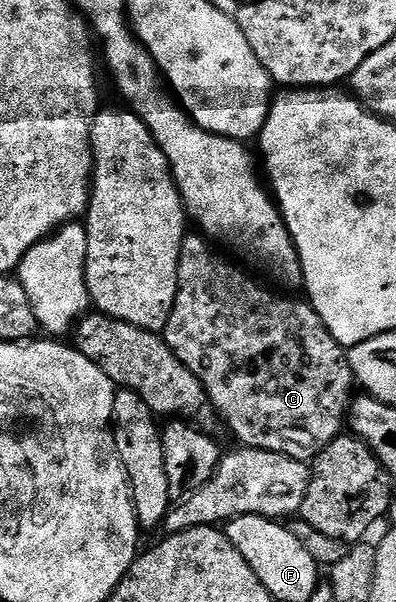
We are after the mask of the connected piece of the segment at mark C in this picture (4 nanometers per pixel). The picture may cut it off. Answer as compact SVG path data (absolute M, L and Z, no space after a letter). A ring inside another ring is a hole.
M190 232L181 244L179 251L179 271L177 272L177 294L171 311L170 319L164 329L165 342L175 351L175 355L186 367L200 379L205 388L205 394L209 396L209 402L217 411L218 418L227 428L233 432L233 437L246 449L262 449L279 455L287 455L296 461L312 462L314 457L327 447L336 437L342 436L343 426L347 421L347 414L351 404L351 398L355 393L355 378L353 368L349 365L349 355L346 346L339 344L327 331L323 319L319 319L317 312L313 310L308 300L292 301L289 297L280 297L261 285L256 285L241 269L236 269L229 261L224 261L219 254L213 253L214 246L200 232Z

